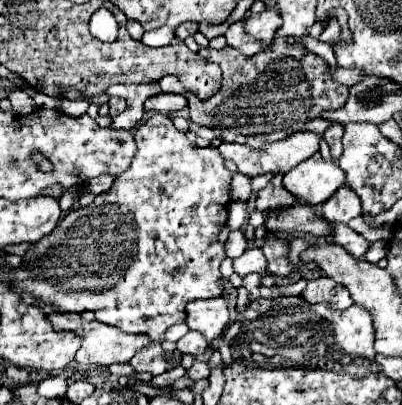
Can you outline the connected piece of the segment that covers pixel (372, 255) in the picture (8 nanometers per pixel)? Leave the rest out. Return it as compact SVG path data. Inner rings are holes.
M376 241L370 245L370 249L364 253L364 259L370 263L378 263L386 255L386 241Z

